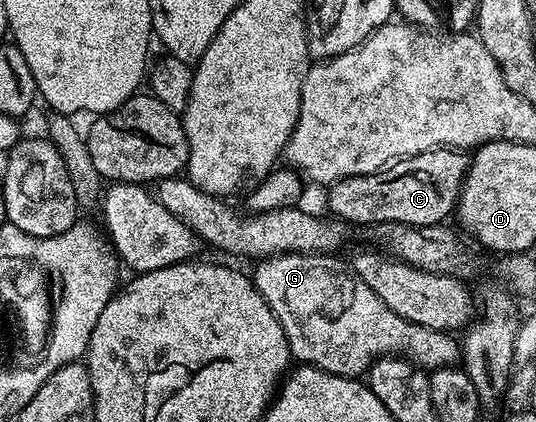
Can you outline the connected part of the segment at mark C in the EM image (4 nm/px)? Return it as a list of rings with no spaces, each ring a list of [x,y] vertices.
[[[451,148],[427,150],[413,158],[402,158],[377,170],[374,174],[363,174],[353,178],[344,178],[327,187],[329,215],[335,216],[345,224],[357,222],[360,226],[372,228],[377,223],[393,222],[408,227],[438,226],[447,223],[453,217],[456,204],[460,200],[460,189],[464,177],[468,174],[470,158],[467,153]]]

